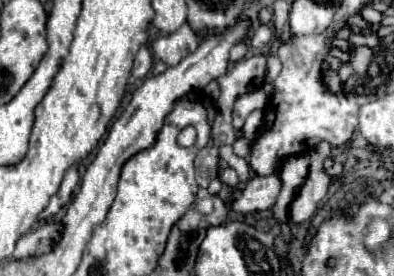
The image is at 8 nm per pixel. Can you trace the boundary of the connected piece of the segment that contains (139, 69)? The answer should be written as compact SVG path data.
M140 47L136 59L134 59L134 67L132 67L132 75L136 79L144 79L152 69L152 55L146 47Z

